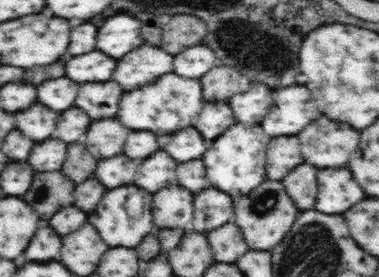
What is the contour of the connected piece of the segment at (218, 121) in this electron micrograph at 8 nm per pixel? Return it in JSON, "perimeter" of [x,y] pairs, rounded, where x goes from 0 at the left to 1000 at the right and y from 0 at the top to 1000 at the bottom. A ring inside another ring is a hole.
{"perimeter":[[[549,368],[517,433],[517,462],[533,477],[538,498],[575,498],[602,455],[623,448],[612,386],[596,368]]]}

